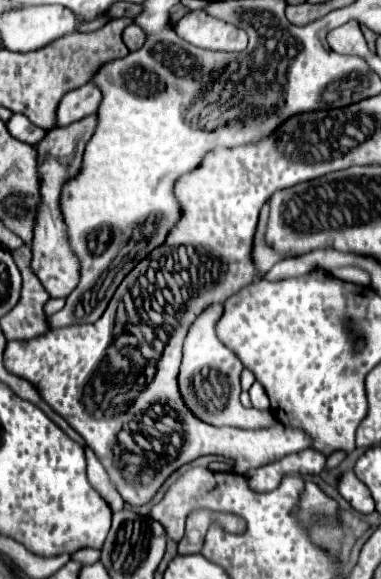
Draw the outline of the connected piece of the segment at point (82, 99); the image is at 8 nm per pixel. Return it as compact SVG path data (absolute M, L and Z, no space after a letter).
M88 82L76 90L70 90L56 112L58 126L68 126L76 120L82 120L84 116L90 116L98 110L102 102L102 92L94 82Z

